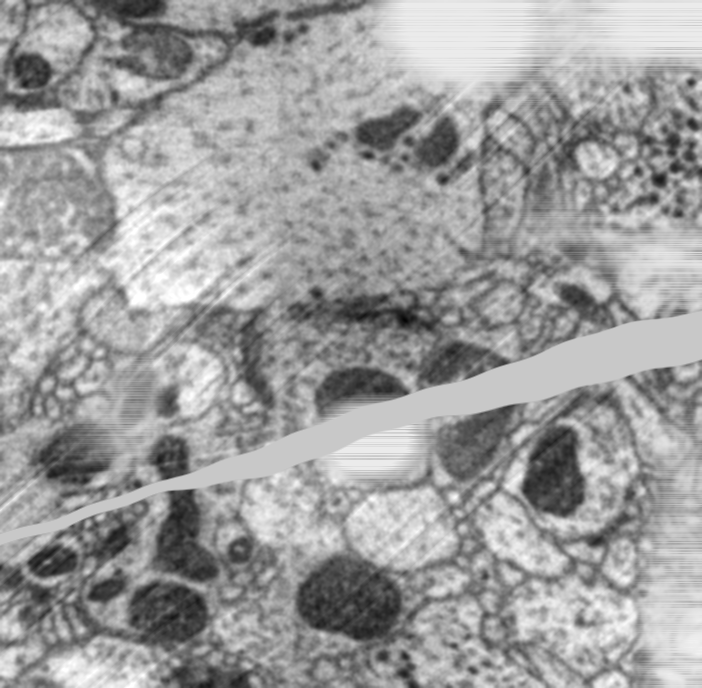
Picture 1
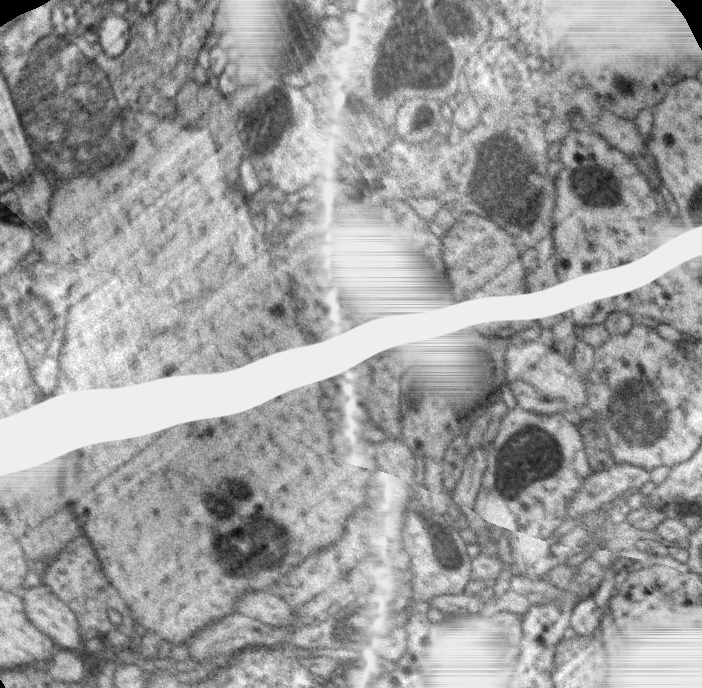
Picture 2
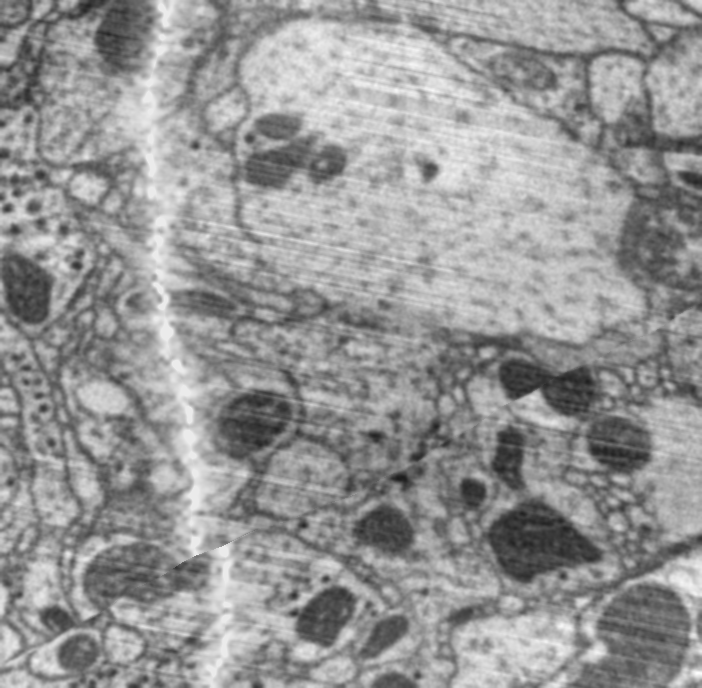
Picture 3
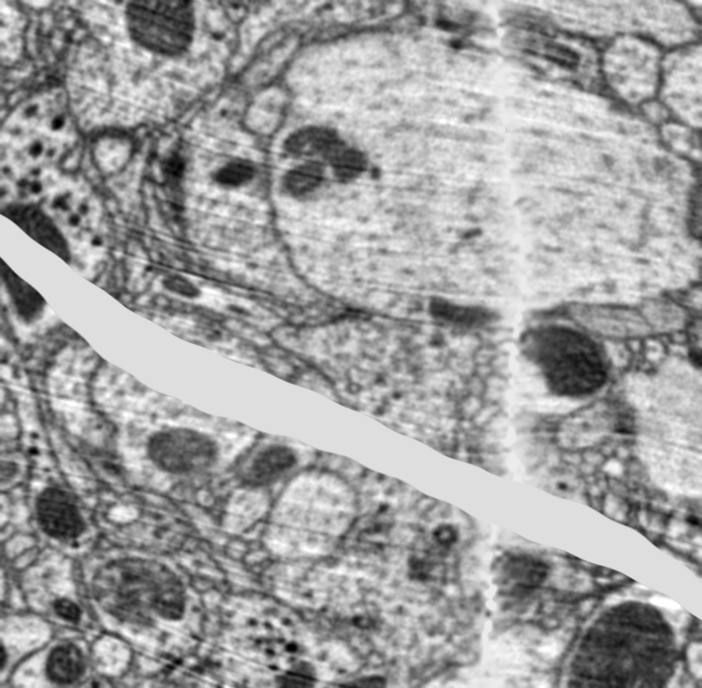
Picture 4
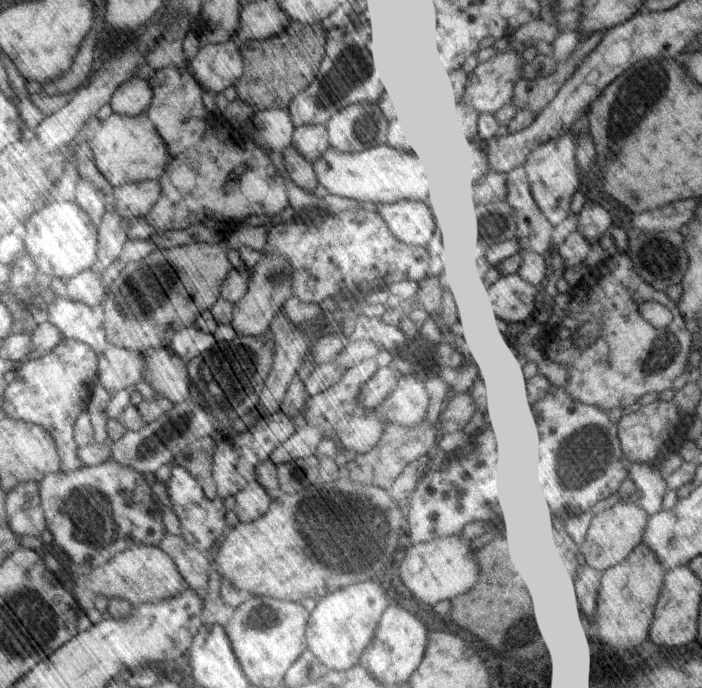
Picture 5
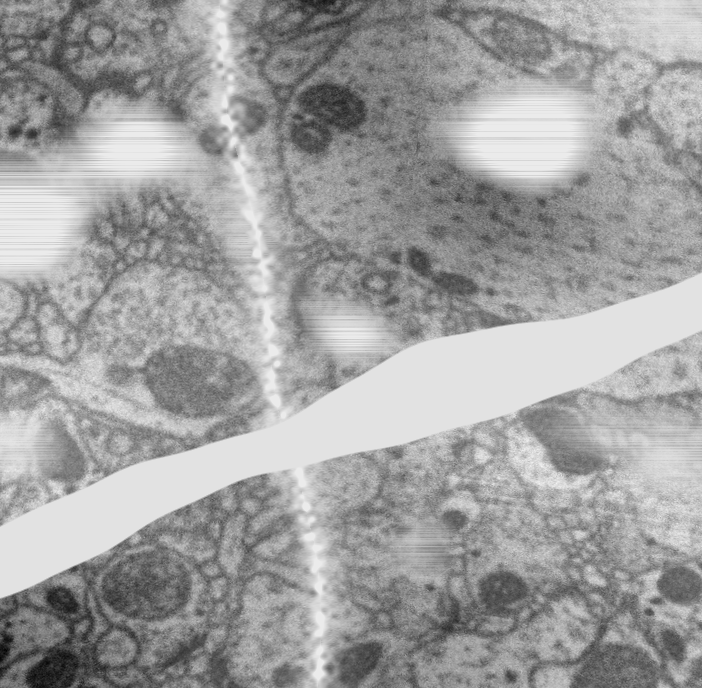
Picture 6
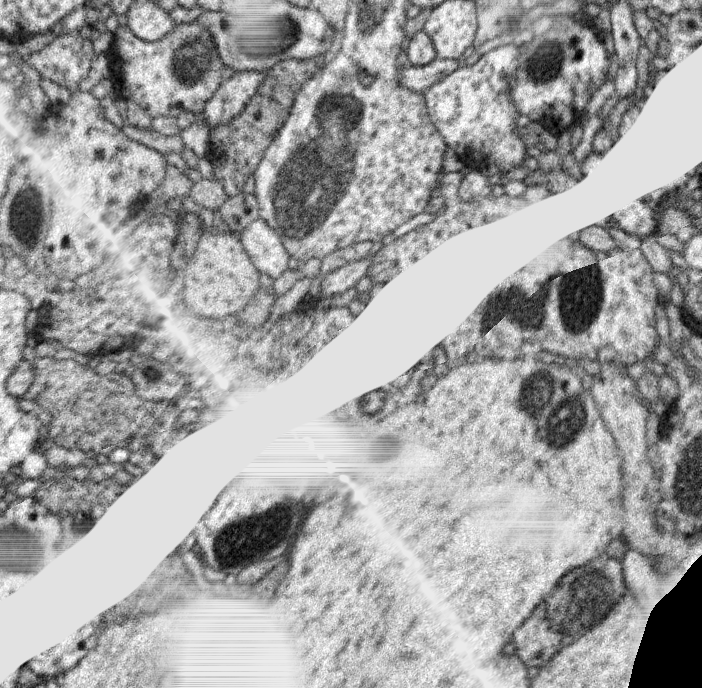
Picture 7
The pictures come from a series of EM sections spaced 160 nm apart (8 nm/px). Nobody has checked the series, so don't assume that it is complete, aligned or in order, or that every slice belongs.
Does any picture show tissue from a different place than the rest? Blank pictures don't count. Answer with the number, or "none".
5

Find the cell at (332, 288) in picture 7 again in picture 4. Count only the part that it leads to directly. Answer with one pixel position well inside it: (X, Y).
(186, 287)

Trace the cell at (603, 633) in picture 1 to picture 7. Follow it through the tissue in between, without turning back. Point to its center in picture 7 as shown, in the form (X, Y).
(175, 75)

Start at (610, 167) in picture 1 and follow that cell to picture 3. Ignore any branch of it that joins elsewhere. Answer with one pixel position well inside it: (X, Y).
(88, 186)

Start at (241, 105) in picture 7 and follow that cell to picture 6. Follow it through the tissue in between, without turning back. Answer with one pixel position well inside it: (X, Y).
(196, 546)

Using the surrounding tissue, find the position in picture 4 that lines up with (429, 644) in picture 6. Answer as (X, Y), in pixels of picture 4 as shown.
(430, 674)

